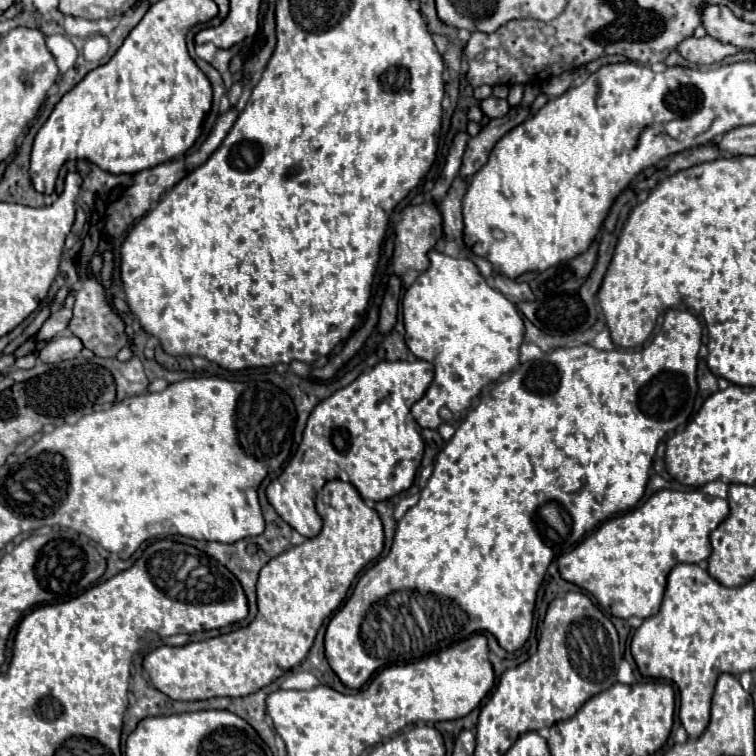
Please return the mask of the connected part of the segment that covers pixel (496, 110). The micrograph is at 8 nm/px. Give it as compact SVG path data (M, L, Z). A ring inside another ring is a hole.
M490 96L490 98L486 98L486 100L480 102L480 108L482 108L482 112L484 112L486 116L490 116L490 118L500 118L502 114L508 114L510 104L508 104L508 100L500 100L500 98L496 98L496 96Z

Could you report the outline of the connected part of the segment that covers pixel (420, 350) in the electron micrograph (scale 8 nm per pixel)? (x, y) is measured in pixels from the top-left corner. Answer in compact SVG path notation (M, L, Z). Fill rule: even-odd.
M432 250L428 258L428 270L424 270L404 292L402 312L408 348L416 358L434 364L434 382L430 384L426 394L412 406L412 416L422 428L438 428L442 424L438 416L438 410L442 406L448 406L458 418L486 384L498 380L502 374L518 366L518 352L520 344L524 342L524 320L516 306L502 292L486 284L472 260L446 256L436 250Z

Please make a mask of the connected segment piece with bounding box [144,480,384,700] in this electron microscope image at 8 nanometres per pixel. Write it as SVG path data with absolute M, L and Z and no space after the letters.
M326 482L316 496L316 510L324 522L322 532L306 540L294 530L290 540L294 546L260 570L258 614L246 628L186 646L160 646L144 658L144 670L160 692L172 700L248 696L306 658L318 628L342 605L358 572L384 548L380 516L364 504L350 482Z

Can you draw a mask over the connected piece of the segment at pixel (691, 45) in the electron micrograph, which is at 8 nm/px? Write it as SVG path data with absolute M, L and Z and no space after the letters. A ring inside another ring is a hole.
M704 36L704 38L686 38L680 46L678 46L678 52L688 58L692 64L714 64L714 62L722 62L726 56L732 56L738 52L736 46L732 44L724 44L724 42L718 42L716 38L710 38L710 36Z

